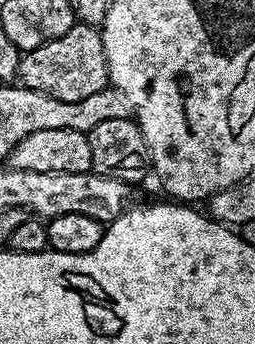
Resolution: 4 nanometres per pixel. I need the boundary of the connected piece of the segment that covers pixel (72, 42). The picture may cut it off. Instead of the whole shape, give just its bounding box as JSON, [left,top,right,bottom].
[18,24,108,100]

